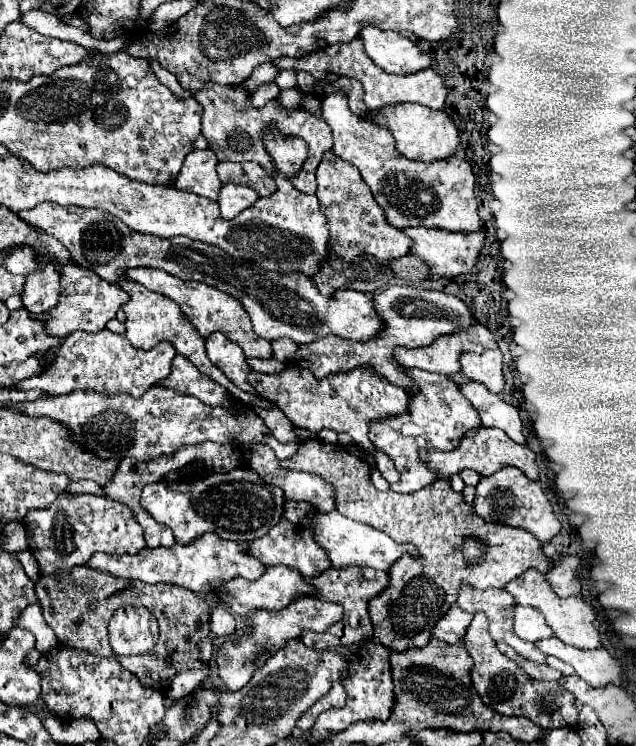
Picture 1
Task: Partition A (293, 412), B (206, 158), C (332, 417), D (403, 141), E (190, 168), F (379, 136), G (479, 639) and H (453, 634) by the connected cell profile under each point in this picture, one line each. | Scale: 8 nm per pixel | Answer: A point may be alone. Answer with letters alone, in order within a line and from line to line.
A C
B E
D
F
G
H

